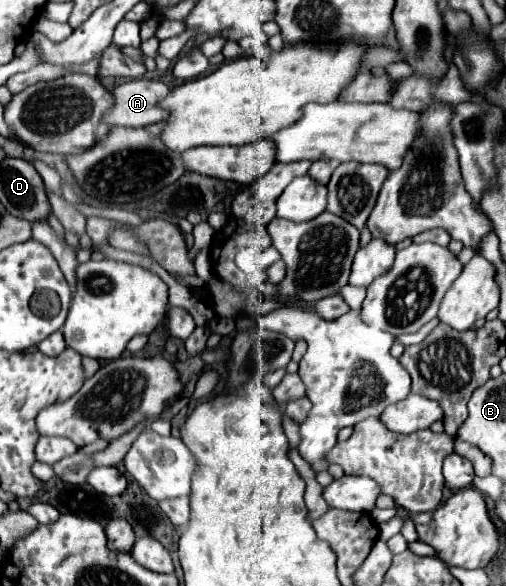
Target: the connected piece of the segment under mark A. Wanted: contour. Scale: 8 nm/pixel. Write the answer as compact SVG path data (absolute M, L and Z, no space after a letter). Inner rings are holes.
M130 80L112 90L116 104L112 112L106 112L104 120L112 126L140 128L154 122L162 122L170 116L160 102L172 92L172 86L158 80Z

